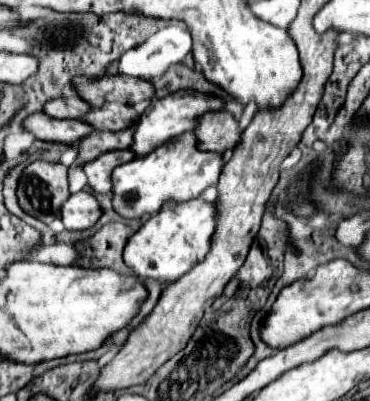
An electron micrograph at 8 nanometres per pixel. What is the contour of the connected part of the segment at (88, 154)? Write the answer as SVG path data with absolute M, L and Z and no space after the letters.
M127 128L123 132L97 130L79 142L79 156L75 160L75 166L83 166L89 160L95 160L97 156L111 152L111 150L131 148L131 144L133 144L133 128Z

